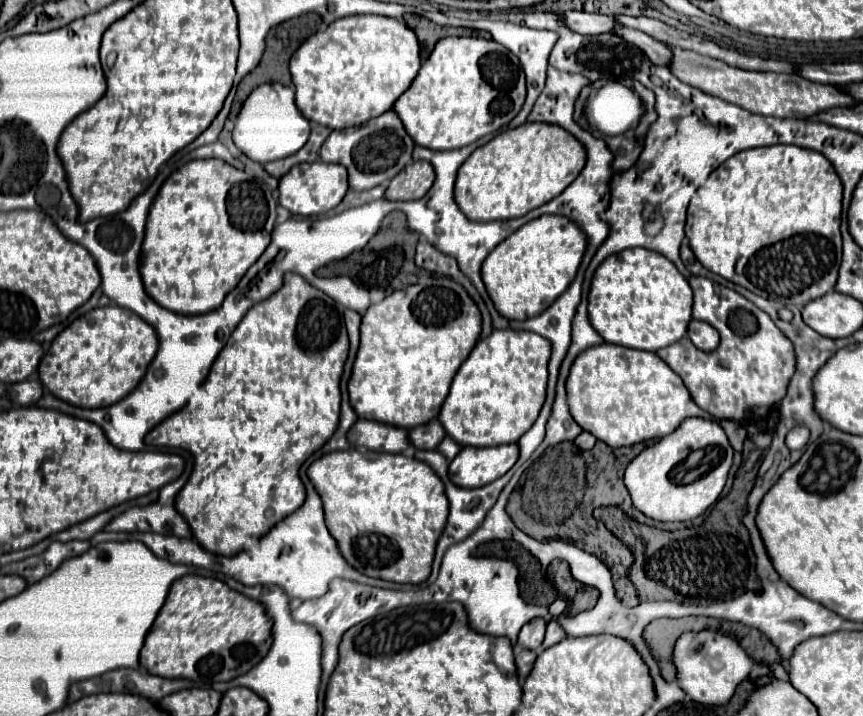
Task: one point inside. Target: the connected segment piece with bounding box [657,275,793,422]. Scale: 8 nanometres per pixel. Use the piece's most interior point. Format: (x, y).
(751, 367)

